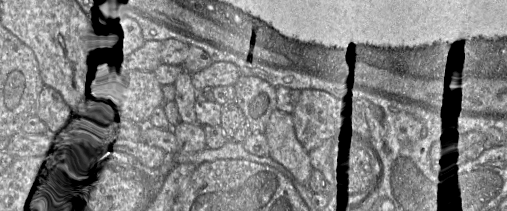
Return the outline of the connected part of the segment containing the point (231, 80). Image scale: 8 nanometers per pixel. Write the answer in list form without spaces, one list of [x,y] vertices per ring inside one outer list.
[[[213,62],[209,67],[191,75],[192,84],[201,92],[216,86],[234,85],[241,76],[239,68],[231,62]]]

